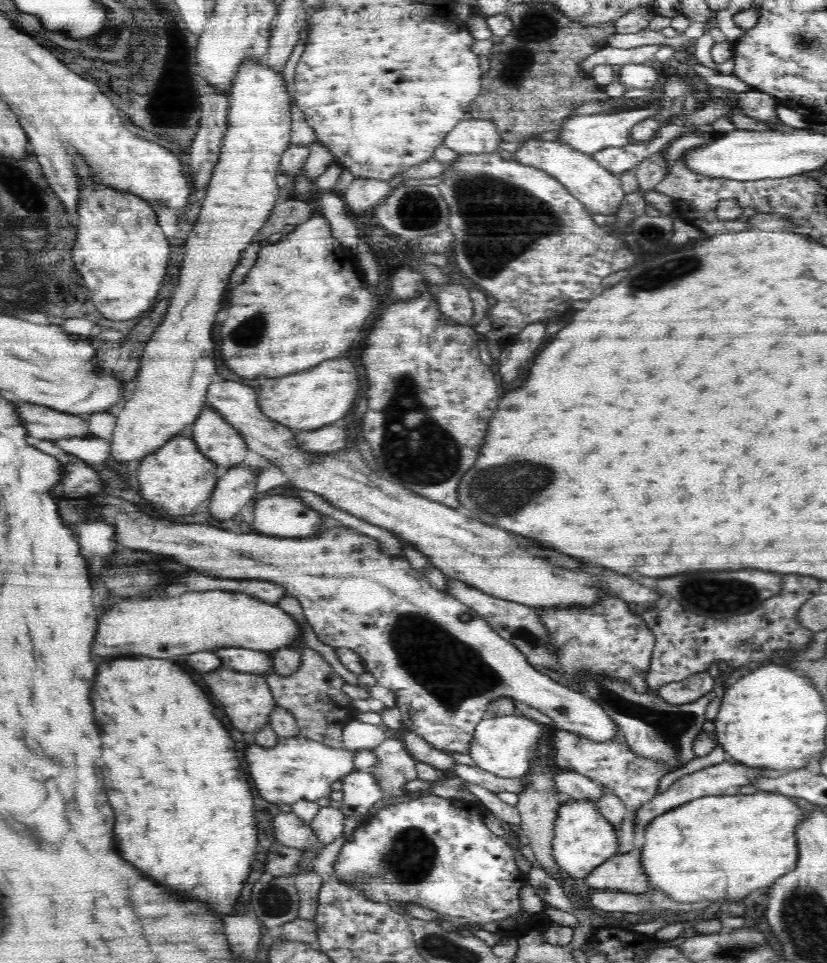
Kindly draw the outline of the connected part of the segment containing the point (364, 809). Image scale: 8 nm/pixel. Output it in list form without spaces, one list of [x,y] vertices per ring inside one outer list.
[[[354,770],[341,779],[343,799],[341,812],[345,815],[368,813],[368,810],[386,796],[378,781],[368,770]]]

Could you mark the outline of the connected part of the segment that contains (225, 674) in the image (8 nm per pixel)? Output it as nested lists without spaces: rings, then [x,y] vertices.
[[[220,668],[220,670],[206,674],[204,684],[208,686],[210,694],[216,696],[216,700],[222,703],[226,716],[240,732],[252,734],[252,732],[256,733],[260,728],[264,728],[264,724],[268,724],[268,720],[270,720],[270,712],[274,710],[274,706],[277,704],[267,681],[260,675],[242,674],[242,672]]]

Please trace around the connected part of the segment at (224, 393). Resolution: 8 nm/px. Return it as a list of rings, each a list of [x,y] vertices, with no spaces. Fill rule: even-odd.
[[[224,381],[222,384],[210,384],[205,406],[218,411],[244,437],[248,450],[257,452],[277,466],[291,484],[319,494],[332,506],[389,530],[402,542],[409,543],[425,554],[429,563],[439,568],[446,577],[465,582],[484,594],[536,609],[592,607],[606,594],[616,596],[628,604],[640,604],[650,609],[660,598],[658,590],[646,588],[628,576],[610,576],[606,572],[576,572],[532,556],[520,546],[520,536],[512,536],[500,528],[470,520],[470,516],[462,516],[466,512],[461,508],[452,508],[417,495],[381,477],[362,459],[358,446],[321,455],[300,449],[294,437],[296,430],[282,426],[262,413],[252,382]]]

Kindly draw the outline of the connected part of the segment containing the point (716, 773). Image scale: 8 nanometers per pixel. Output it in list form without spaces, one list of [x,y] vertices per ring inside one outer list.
[[[735,760],[730,762],[723,761],[722,763],[705,767],[679,778],[665,792],[658,793],[652,797],[652,800],[645,802],[635,813],[635,827],[638,828],[638,831],[643,832],[648,826],[648,822],[652,822],[654,818],[658,818],[661,814],[677,806],[703,796],[735,795],[741,786],[751,784],[756,777],[772,777],[775,774],[776,772],[772,770],[750,768],[741,762],[735,762]]]

